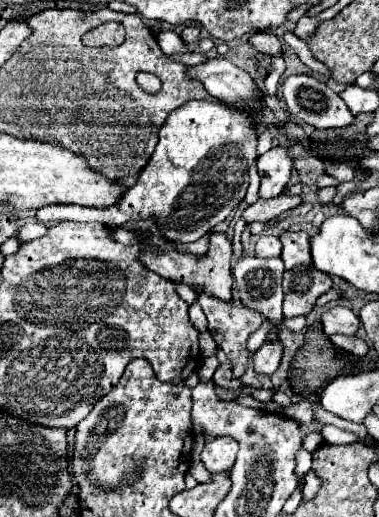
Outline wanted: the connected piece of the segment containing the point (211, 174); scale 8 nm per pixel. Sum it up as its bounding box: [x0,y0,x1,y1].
[37,101,257,243]

